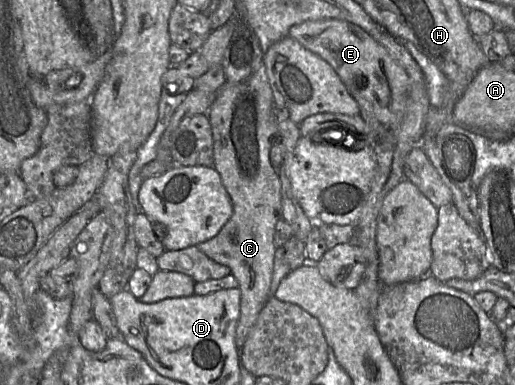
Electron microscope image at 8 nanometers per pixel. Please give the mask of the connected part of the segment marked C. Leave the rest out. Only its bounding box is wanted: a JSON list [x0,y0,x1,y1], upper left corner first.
[197,62,282,350]

